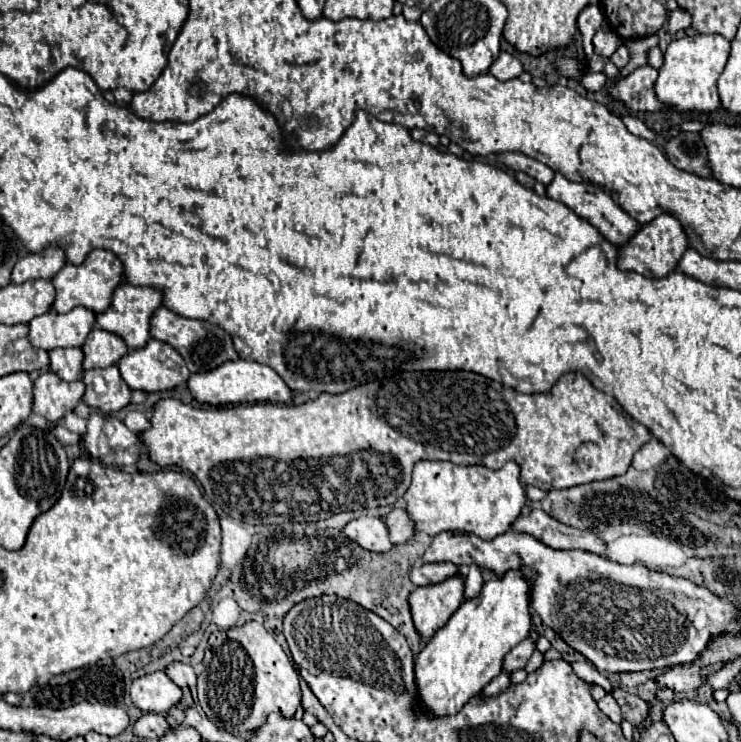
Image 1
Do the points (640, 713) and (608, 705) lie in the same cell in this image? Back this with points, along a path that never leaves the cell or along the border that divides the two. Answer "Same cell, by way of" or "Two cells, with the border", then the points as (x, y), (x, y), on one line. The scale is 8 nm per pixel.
Two cells, with the border (610, 693), (615, 698), (615, 701), (617, 701), (617, 703), (619, 704), (624, 720)

